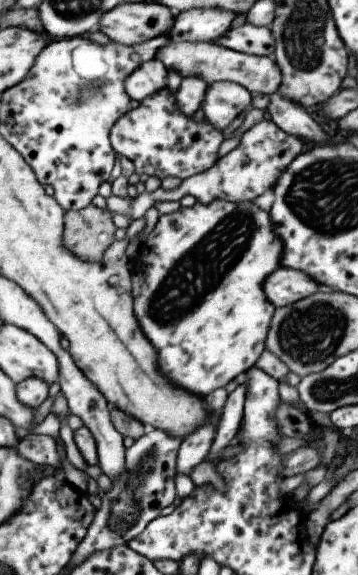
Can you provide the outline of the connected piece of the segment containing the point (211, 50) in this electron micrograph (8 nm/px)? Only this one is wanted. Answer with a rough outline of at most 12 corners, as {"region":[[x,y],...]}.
{"region":[[167,42],[155,59],[183,78],[274,94],[281,68],[213,42]]}

